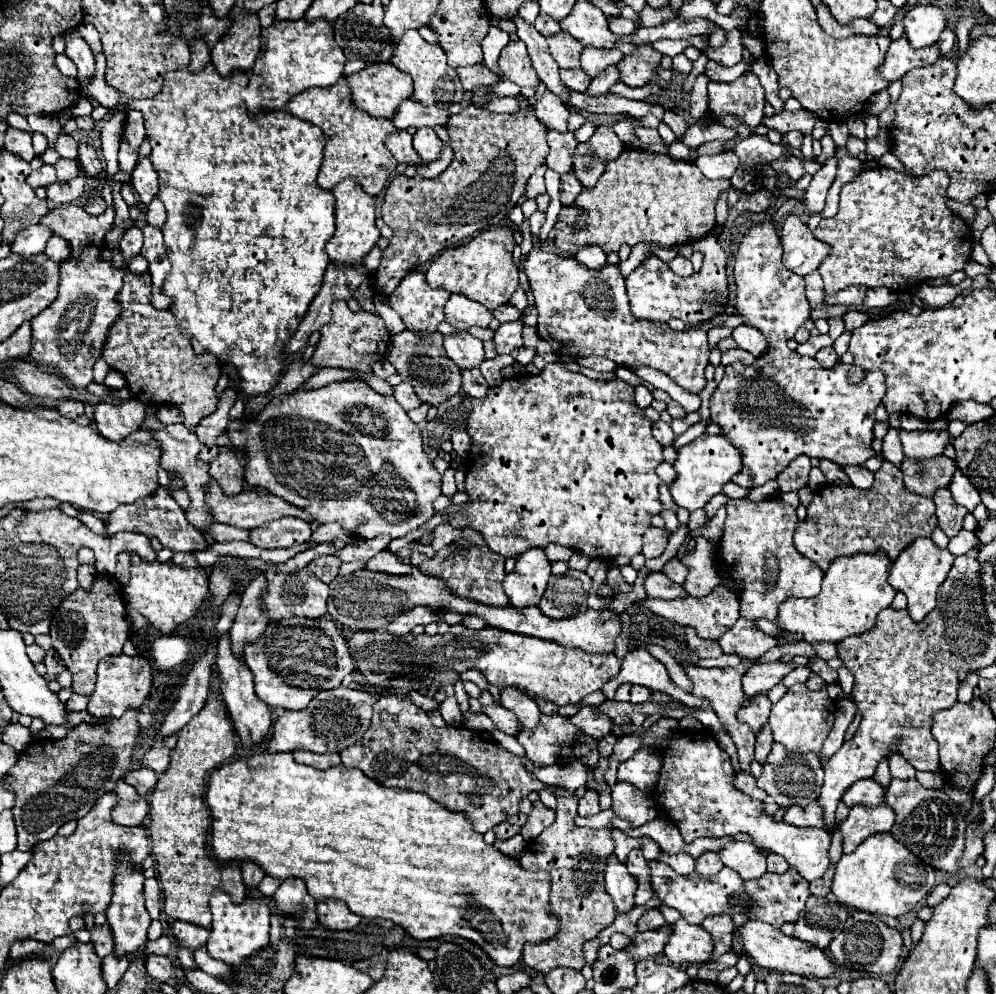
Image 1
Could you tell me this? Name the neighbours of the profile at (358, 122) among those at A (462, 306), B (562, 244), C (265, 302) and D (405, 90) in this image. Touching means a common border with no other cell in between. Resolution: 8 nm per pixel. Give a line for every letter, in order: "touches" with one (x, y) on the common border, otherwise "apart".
A: apart
B: apart
C: touches (323, 145)
D: touches (358, 107)

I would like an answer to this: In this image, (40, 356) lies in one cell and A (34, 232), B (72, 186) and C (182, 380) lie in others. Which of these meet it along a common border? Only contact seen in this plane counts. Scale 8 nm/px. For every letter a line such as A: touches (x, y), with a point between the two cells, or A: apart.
A: touches (46, 227)
B: touches (62, 204)
C: touches (118, 316)

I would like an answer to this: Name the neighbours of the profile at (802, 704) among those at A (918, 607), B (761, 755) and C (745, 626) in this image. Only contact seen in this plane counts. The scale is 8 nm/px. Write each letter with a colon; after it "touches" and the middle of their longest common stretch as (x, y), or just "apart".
A: apart
B: touches (771, 732)
C: apart

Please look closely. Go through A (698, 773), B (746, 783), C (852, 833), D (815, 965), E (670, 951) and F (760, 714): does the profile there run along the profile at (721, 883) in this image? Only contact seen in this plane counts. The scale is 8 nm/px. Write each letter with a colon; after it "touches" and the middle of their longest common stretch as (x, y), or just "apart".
A: touches (800, 874)
B: apart
C: apart
D: touches (765, 922)
E: touches (690, 923)
F: apart

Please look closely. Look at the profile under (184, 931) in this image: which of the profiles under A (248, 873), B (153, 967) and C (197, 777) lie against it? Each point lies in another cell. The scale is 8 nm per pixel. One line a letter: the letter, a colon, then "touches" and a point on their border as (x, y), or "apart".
A: apart
B: apart
C: touches (192, 923)

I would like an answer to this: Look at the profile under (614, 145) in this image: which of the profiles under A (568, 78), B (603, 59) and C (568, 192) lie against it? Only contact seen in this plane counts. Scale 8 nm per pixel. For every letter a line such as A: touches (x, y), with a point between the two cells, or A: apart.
A: apart
B: apart
C: touches (578, 178)

